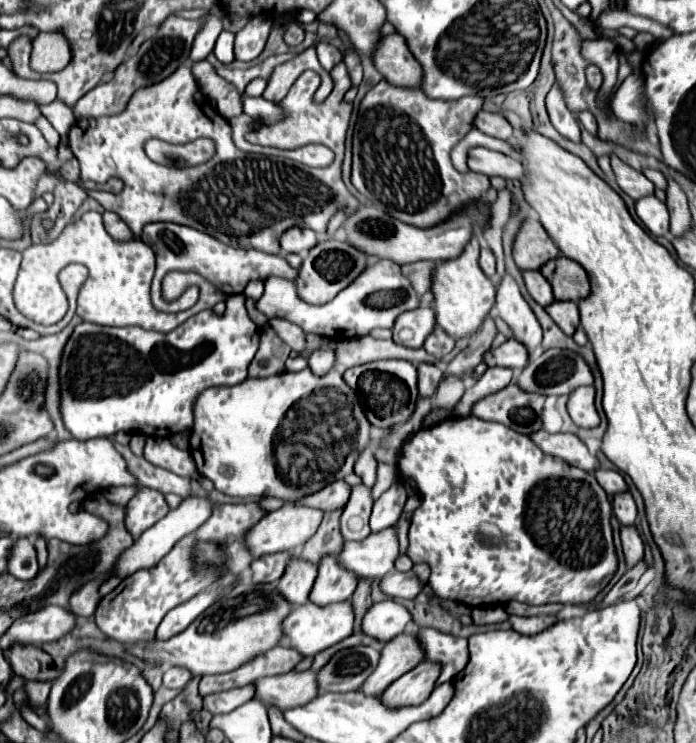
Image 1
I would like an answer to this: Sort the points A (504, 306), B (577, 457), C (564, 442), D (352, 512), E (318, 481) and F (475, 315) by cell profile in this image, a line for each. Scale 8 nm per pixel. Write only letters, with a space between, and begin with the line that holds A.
A
B C
D
E
F

